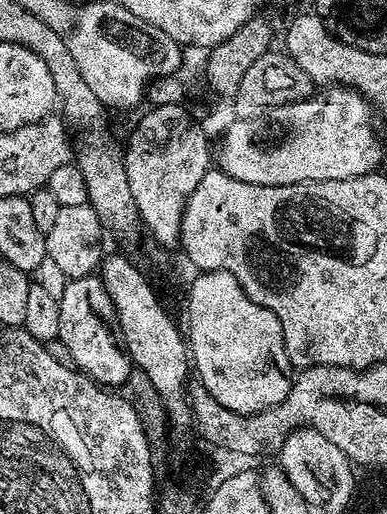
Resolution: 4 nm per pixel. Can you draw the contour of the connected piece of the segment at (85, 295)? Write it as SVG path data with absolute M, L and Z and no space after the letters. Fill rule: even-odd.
M90 276L87 278L75 278L64 283L66 286L59 290L59 297L61 299L61 303L59 304L59 341L64 344L67 348L67 352L69 353L69 362L72 363L76 369L80 370L82 374L86 374L87 377L92 378L94 382L99 386L104 386L106 388L121 388L124 387L125 382L129 378L129 373L133 371L135 368L133 365L133 361L131 360L131 356L127 352L127 348L125 347L125 341L123 340L123 336L121 335L121 325L119 324L119 320L117 319L117 313L115 312L115 304L111 302L111 296L104 283L101 282L100 277Z

